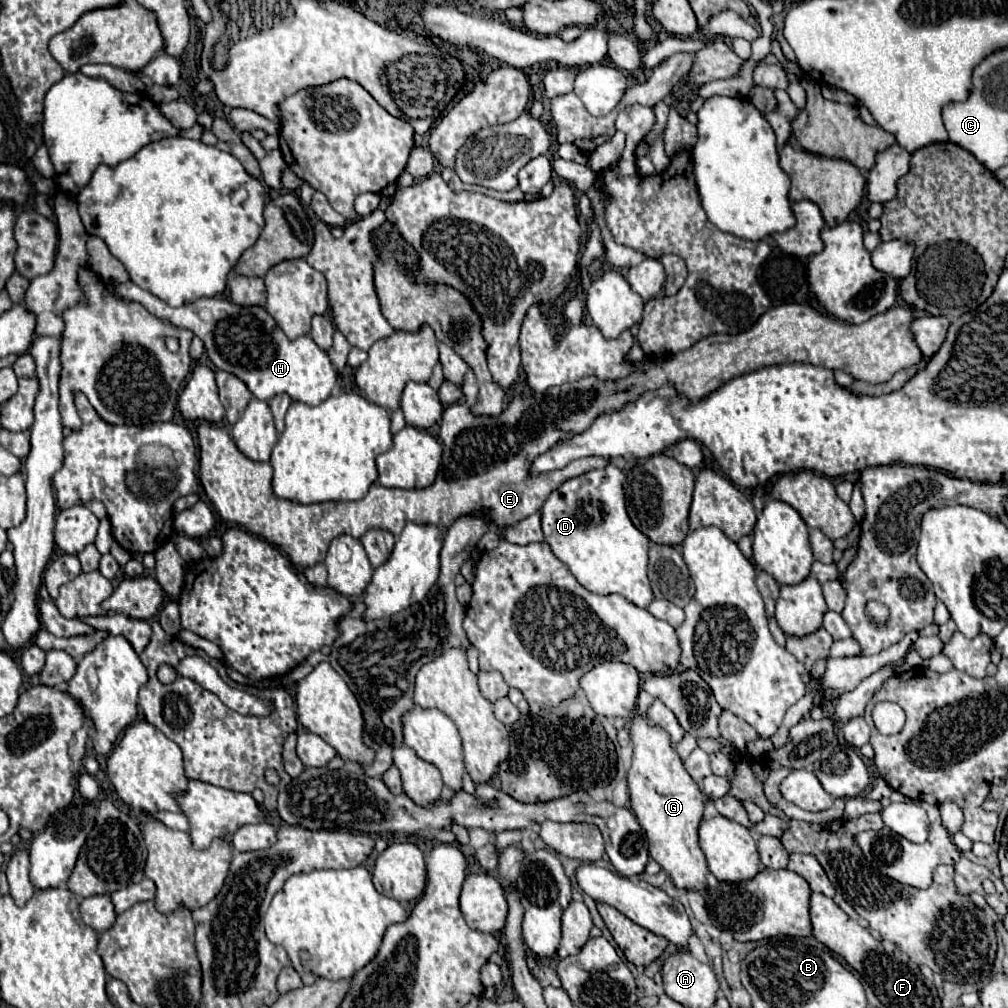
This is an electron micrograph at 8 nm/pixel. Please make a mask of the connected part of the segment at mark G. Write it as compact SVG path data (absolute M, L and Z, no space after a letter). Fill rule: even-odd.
M637 713L635 717L629 719L629 733L631 733L631 743L633 743L633 763L627 771L629 793L631 793L631 811L635 813L639 825L647 833L649 855L669 873L669 877L673 879L673 883L679 889L703 891L707 887L705 875L709 873L709 867L707 867L705 855L697 843L697 827L703 819L703 799L705 797L701 795L701 791L699 791L697 783L691 779L691 775L685 771L685 767L671 743L671 737L667 735L665 729L661 729L659 725L651 725L645 715Z

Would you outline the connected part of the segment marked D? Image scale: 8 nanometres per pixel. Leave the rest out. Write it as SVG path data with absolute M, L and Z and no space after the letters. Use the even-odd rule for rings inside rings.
M613 463L567 479L547 497L541 509L543 533L555 557L569 567L587 591L617 593L637 607L647 607L653 601L647 579L649 541L627 515L623 481L625 475Z

